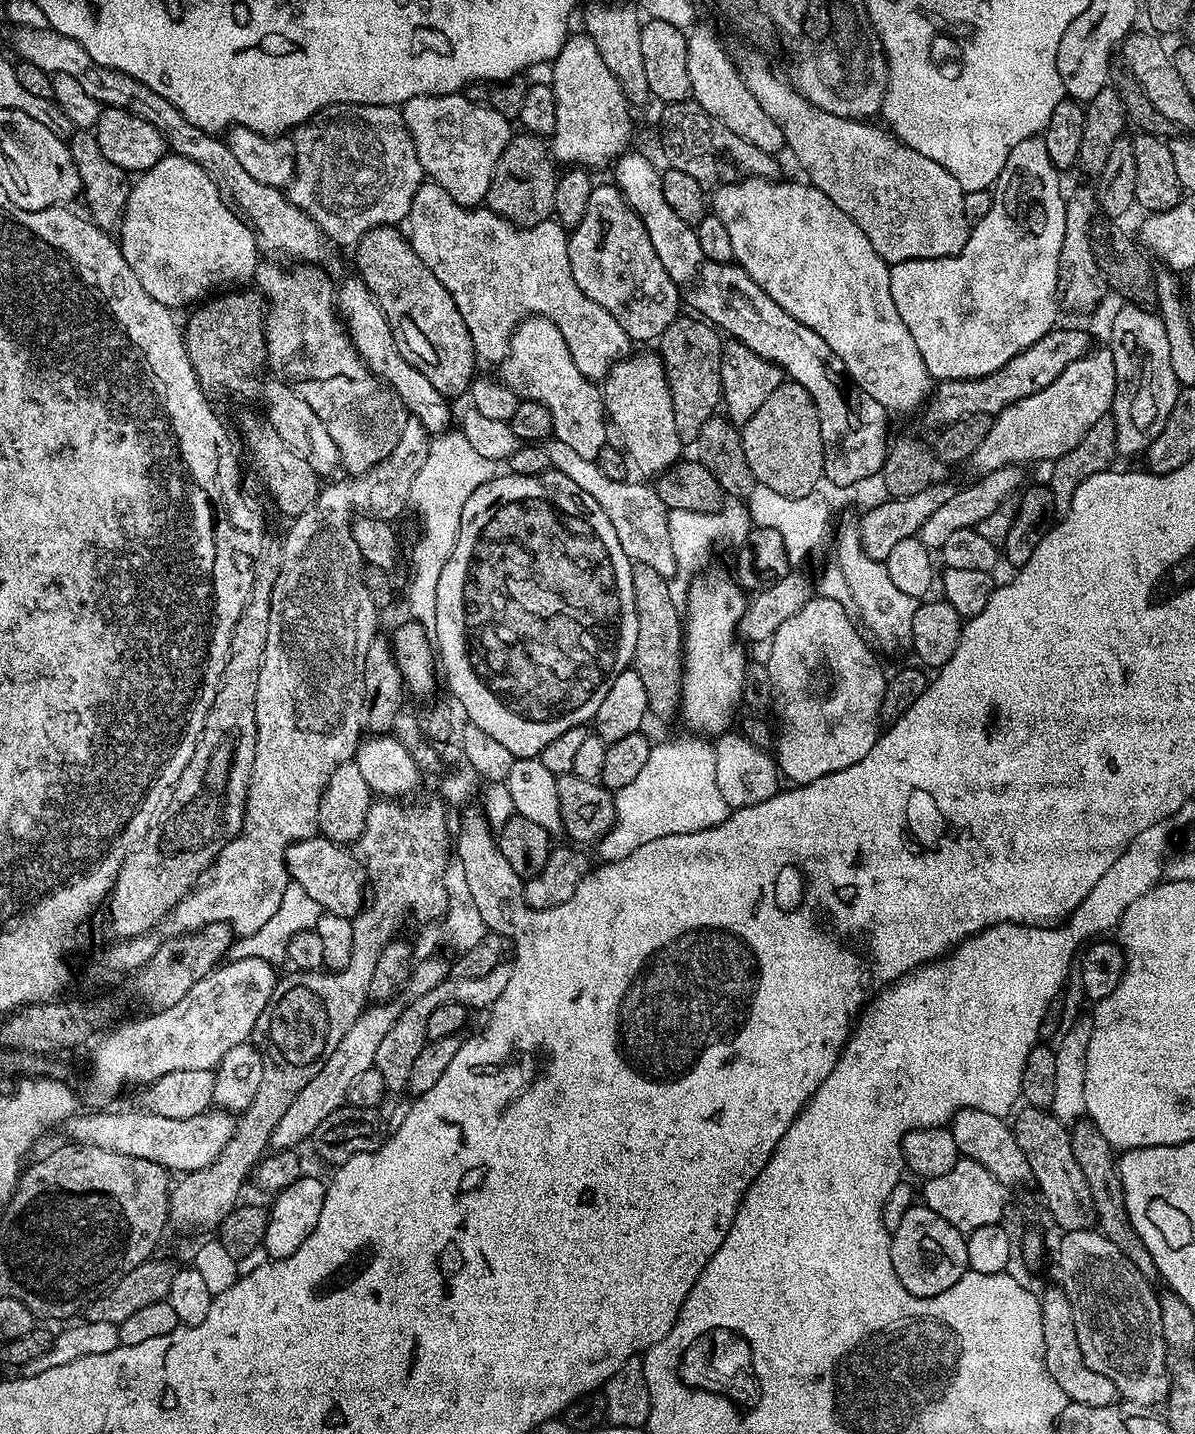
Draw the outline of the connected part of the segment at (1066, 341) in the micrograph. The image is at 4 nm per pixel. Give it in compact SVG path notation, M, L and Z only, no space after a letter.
M1053 327L1038 342L1034 342L1026 350L1014 354L1002 370L977 380L941 380L923 409L924 416L935 426L943 426L958 422L958 418L966 418L966 414L990 414L995 417L1006 406L1018 402L1022 398L1030 398L1030 394L1038 394L1038 390L1046 390L1070 362L1078 362L1090 351L1088 336L1076 328Z

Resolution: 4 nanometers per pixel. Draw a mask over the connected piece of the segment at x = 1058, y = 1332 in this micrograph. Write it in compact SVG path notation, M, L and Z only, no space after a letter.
M1059 1286L1048 1288L1040 1296L1042 1310L1042 1342L1044 1343L1044 1361L1058 1386L1062 1386L1062 1394L1073 1404L1082 1406L1113 1406L1118 1395L1114 1383L1103 1374L1090 1370L1082 1358L1078 1336L1075 1334L1073 1307L1070 1298Z

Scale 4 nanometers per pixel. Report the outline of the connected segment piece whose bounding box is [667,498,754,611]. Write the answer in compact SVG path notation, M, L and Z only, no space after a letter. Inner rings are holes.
M727 499L722 510L715 512L702 512L678 510L673 508L668 513L670 544L674 551L675 574L669 579L670 602L678 611L683 611L688 604L694 588L694 576L709 562L710 550L724 534L725 540L732 548L744 544L754 525L747 505L741 499ZM724 512L724 513L723 513Z

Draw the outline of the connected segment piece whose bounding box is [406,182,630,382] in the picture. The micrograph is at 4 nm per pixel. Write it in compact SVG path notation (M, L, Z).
M425 182L418 186L414 194L414 202L410 204L406 221L406 235L412 243L414 254L426 262L426 266L450 290L454 298L454 306L458 306L458 314L462 314L462 322L466 322L466 330L470 330L470 338L474 342L474 350L481 361L489 360L492 366L499 365L510 350L512 335L522 321L529 316L544 316L558 326L562 338L566 338L578 370L593 382L600 382L608 375L617 360L629 355L630 341L622 326L614 322L614 314L610 310L602 310L594 298L586 298L582 290L578 290L578 282L574 282L574 274L570 270L570 254L568 253L569 233L555 219L542 222L538 226L517 228L509 220L503 220L487 206L464 208L442 186Z

